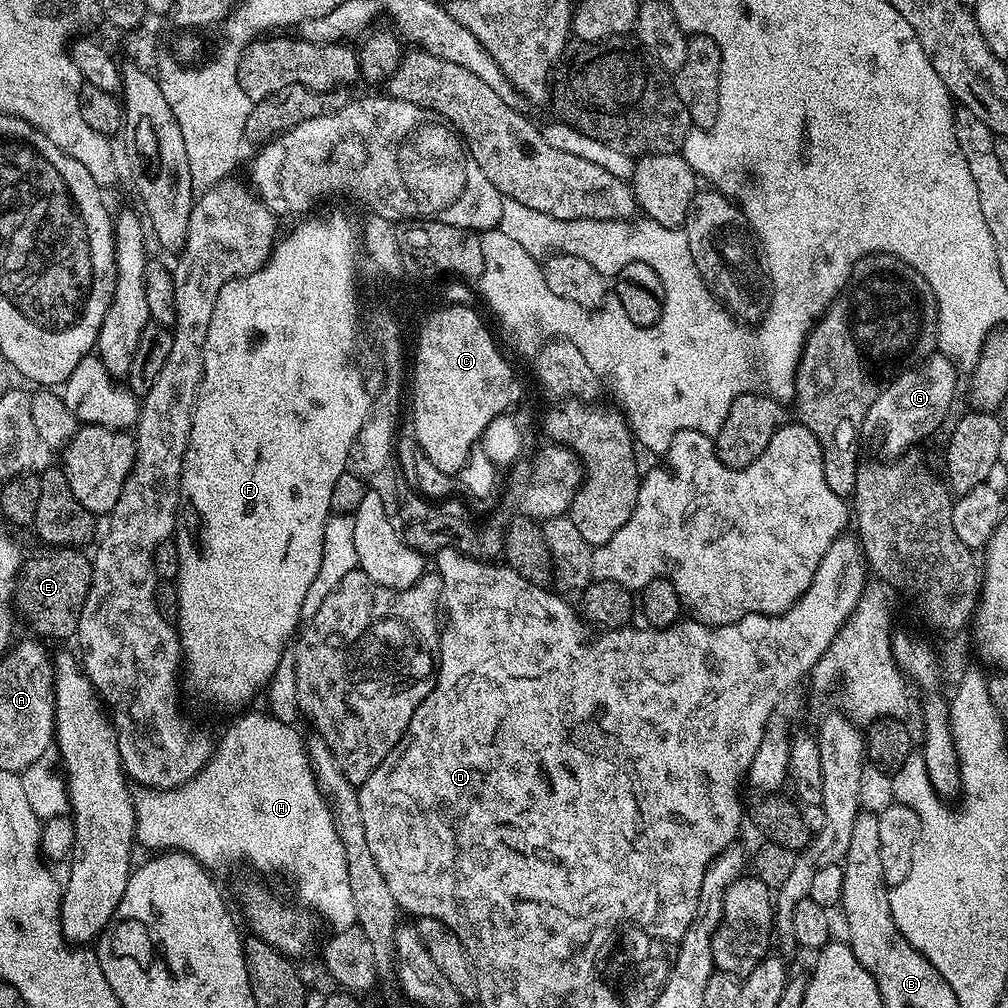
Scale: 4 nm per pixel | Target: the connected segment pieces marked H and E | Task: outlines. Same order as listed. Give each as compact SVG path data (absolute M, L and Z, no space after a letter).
M267 711L248 712L245 716L240 716L224 732L224 737L218 740L215 745L212 759L208 765L199 772L192 780L187 780L181 788L140 788L132 797L134 814L136 815L136 839L135 843L148 850L175 850L178 852L188 852L194 859L203 864L209 870L224 868L231 860L248 860L252 868L257 868L260 872L289 872L297 880L296 892L300 895L299 903L307 906L313 913L317 912L326 923L329 929L339 930L342 928L356 927L356 911L354 910L354 893L350 890L350 874L346 868L346 850L338 838L336 823L332 818L332 807L328 805L327 798L320 793L320 787L316 784L316 776L312 772L312 767L308 761L308 750L305 737L296 733L297 729L291 724L278 722Z
M58 548L49 551L49 556L36 556L33 560L25 559L20 565L20 574L16 578L14 593L14 608L17 613L24 615L24 620L33 628L35 635L40 638L49 636L52 640L64 640L75 637L76 627L82 614L82 606L86 606L86 598L90 594L92 581L92 560L84 557L83 551L75 548Z

